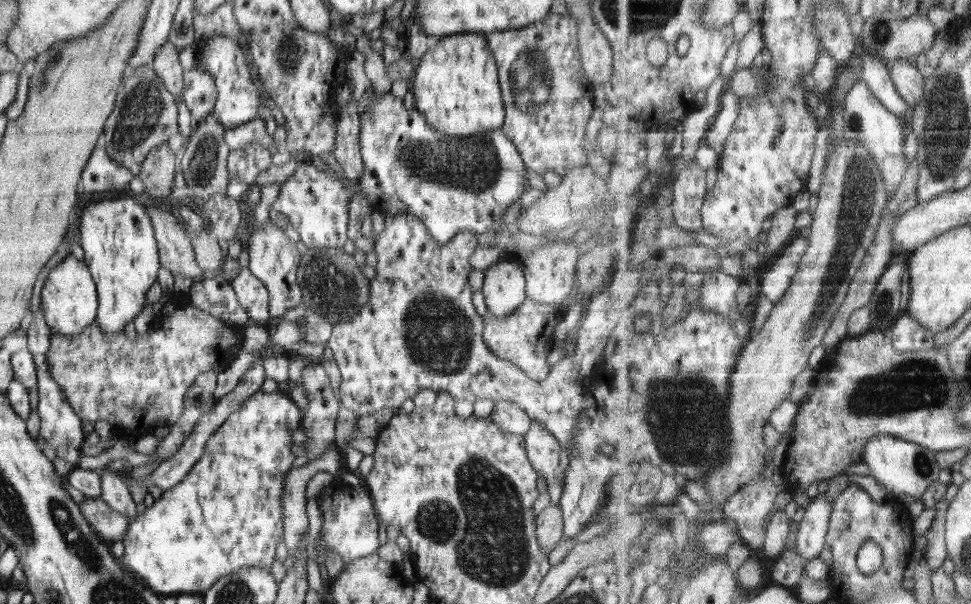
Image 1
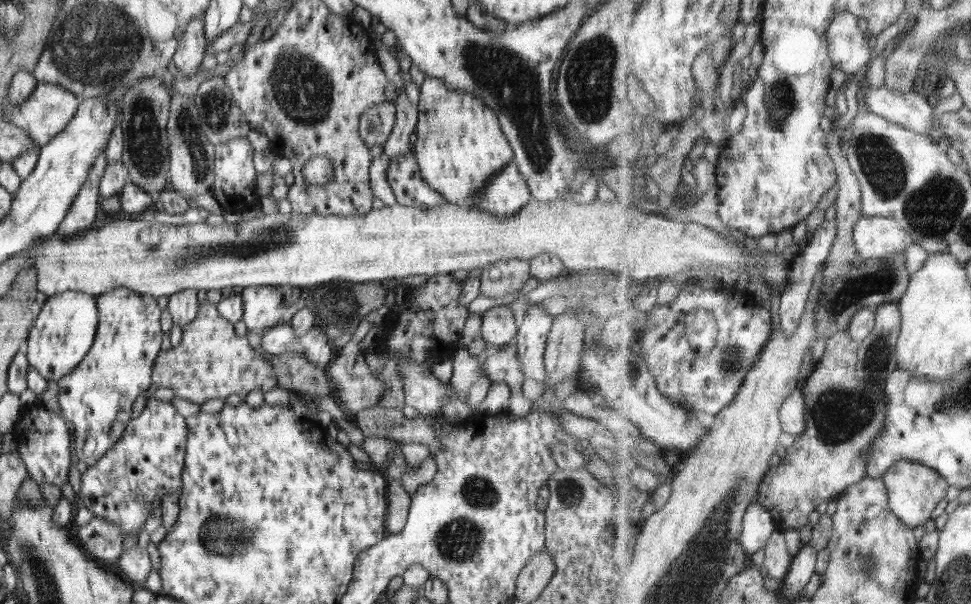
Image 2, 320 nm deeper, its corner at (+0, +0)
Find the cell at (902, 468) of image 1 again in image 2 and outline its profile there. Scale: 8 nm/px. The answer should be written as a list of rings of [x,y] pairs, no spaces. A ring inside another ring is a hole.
[[[913,460],[900,461],[883,476],[891,490],[892,506],[896,514],[910,526],[927,526],[934,520],[934,512],[948,498],[950,481],[937,468]]]

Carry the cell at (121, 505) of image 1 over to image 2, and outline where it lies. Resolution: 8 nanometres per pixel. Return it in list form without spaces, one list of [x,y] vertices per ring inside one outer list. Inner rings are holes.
[[[120,287],[96,298],[99,324],[96,336],[86,356],[74,370],[57,380],[58,404],[64,418],[74,429],[76,456],[80,462],[94,465],[124,434],[132,416],[132,404],[136,397],[153,383],[152,371],[156,357],[161,352],[162,329],[160,329],[160,307],[152,295],[140,295]]]

